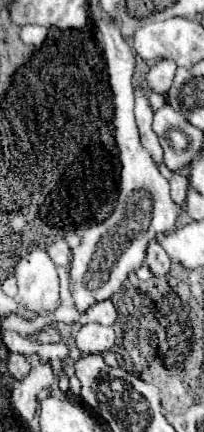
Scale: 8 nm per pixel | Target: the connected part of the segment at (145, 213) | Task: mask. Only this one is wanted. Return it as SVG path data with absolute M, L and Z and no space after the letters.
M103 19L101 33L103 33L103 51L109 69L109 83L113 89L115 141L119 147L123 169L121 169L121 191L113 215L103 223L89 227L83 233L81 245L73 249L69 289L79 313L87 311L87 307L93 307L95 303L111 299L121 289L127 275L141 267L145 259L147 243L157 233L173 231L183 215L183 205L171 199L169 181L159 173L149 151L139 141L139 129L133 115L133 83L131 83L133 69L135 69L135 53L121 37L117 23Z

